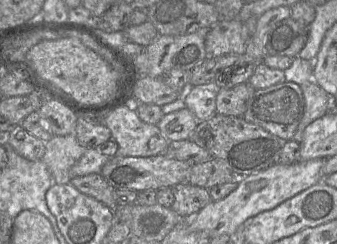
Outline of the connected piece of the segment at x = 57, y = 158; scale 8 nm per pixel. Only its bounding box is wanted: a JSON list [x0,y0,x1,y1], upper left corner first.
[42,134,86,184]

